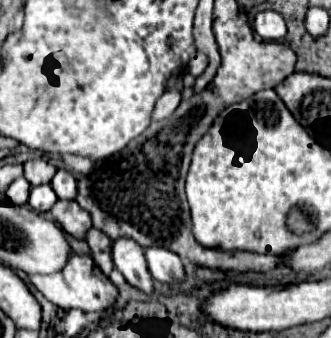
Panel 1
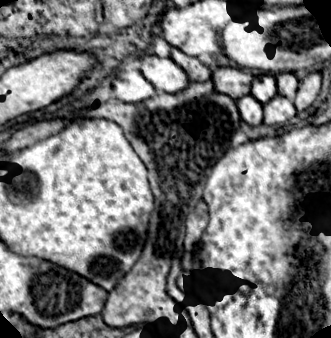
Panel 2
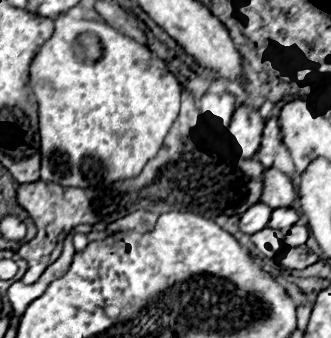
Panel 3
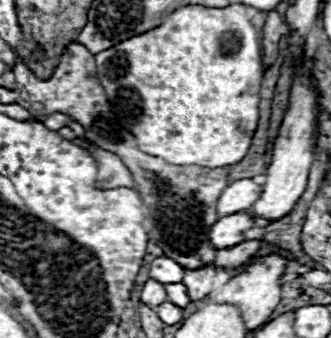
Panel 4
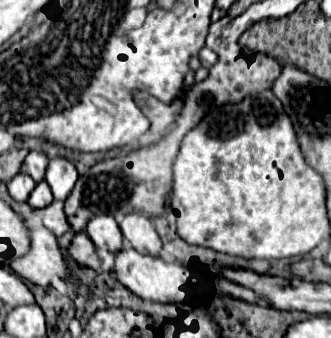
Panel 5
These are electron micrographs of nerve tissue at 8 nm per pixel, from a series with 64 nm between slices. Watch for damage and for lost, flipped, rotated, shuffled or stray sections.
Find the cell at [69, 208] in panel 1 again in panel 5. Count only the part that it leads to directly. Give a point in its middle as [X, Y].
[53, 217]

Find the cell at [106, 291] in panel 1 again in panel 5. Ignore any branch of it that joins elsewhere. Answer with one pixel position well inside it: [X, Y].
[43, 261]

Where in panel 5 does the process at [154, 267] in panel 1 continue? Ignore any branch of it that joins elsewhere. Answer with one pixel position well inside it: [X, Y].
[137, 230]

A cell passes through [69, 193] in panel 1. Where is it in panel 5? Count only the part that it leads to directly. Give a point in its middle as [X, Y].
[62, 176]

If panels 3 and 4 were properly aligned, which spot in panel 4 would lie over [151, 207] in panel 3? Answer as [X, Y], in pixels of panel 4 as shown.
[131, 175]

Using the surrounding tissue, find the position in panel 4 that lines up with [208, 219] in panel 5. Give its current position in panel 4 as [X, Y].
[223, 140]

